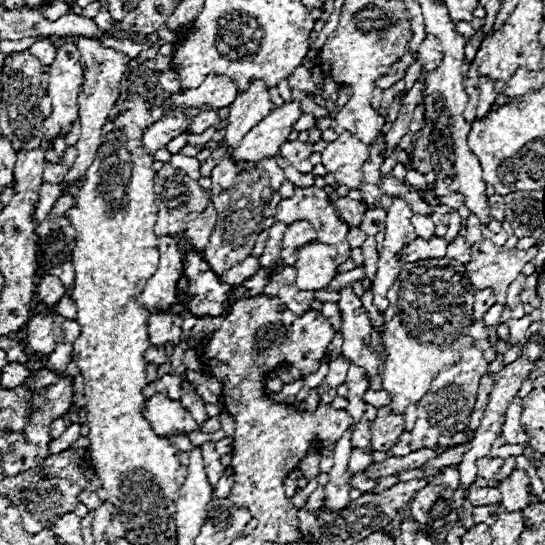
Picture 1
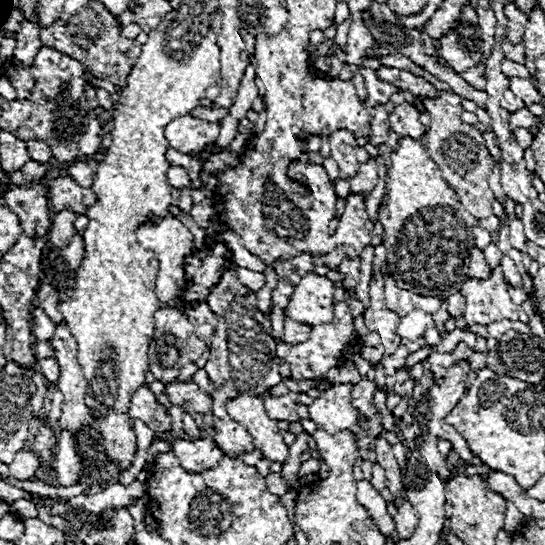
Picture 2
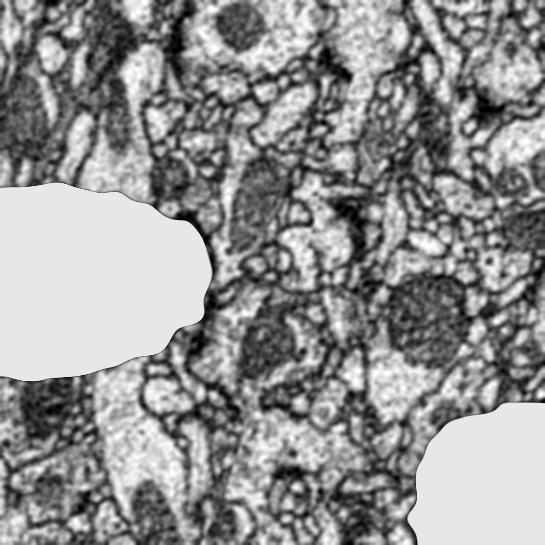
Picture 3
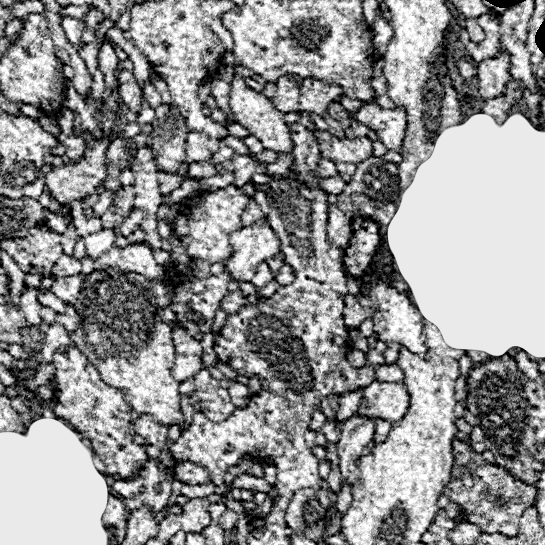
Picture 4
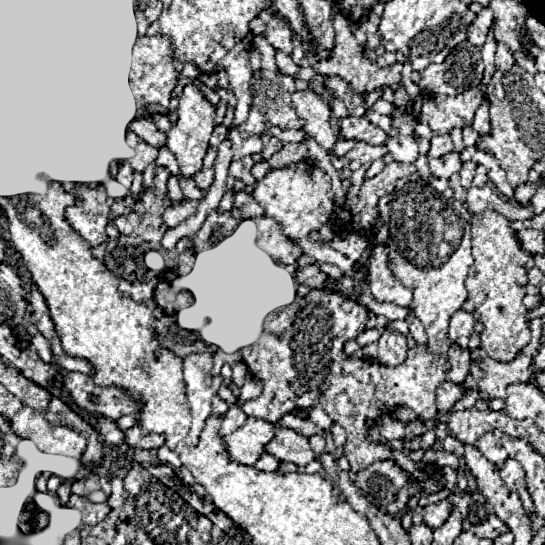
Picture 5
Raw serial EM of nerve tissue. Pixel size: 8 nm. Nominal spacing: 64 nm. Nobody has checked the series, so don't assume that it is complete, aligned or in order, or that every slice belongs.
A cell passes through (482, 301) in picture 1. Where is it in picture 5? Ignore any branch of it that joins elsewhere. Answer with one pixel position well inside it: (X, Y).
(445, 168)

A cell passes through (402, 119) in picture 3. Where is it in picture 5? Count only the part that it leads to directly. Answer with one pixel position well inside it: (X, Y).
(277, 33)

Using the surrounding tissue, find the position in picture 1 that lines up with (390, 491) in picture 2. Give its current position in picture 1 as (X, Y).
(412, 83)

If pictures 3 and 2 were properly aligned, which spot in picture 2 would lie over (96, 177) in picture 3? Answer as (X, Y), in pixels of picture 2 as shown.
(88, 344)

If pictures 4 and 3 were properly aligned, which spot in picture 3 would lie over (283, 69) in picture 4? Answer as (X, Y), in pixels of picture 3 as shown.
(265, 60)

